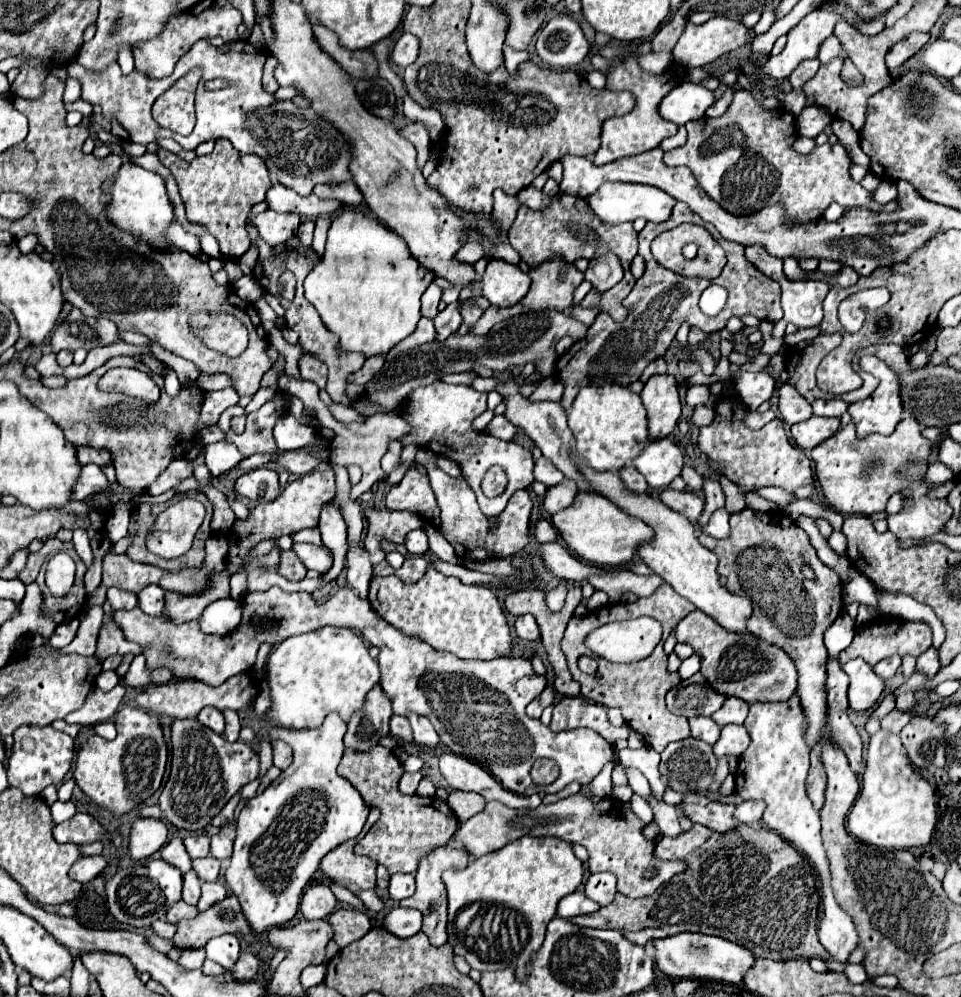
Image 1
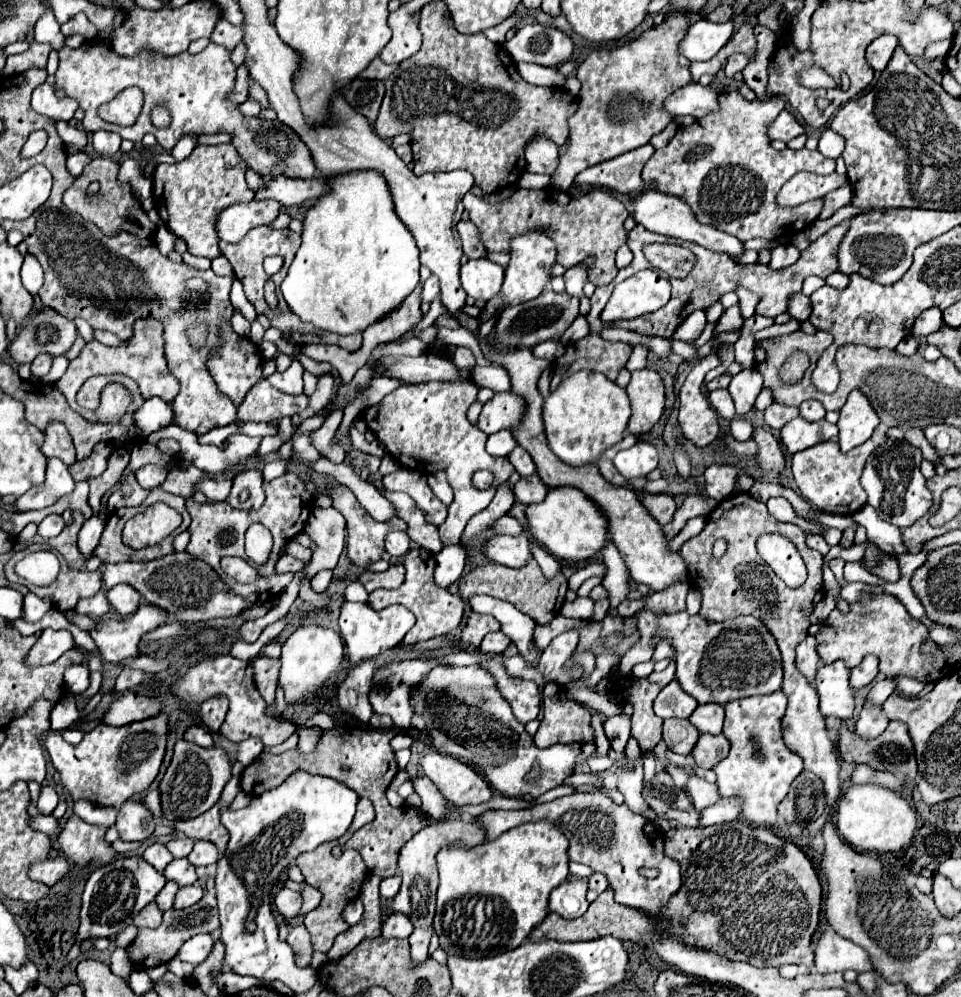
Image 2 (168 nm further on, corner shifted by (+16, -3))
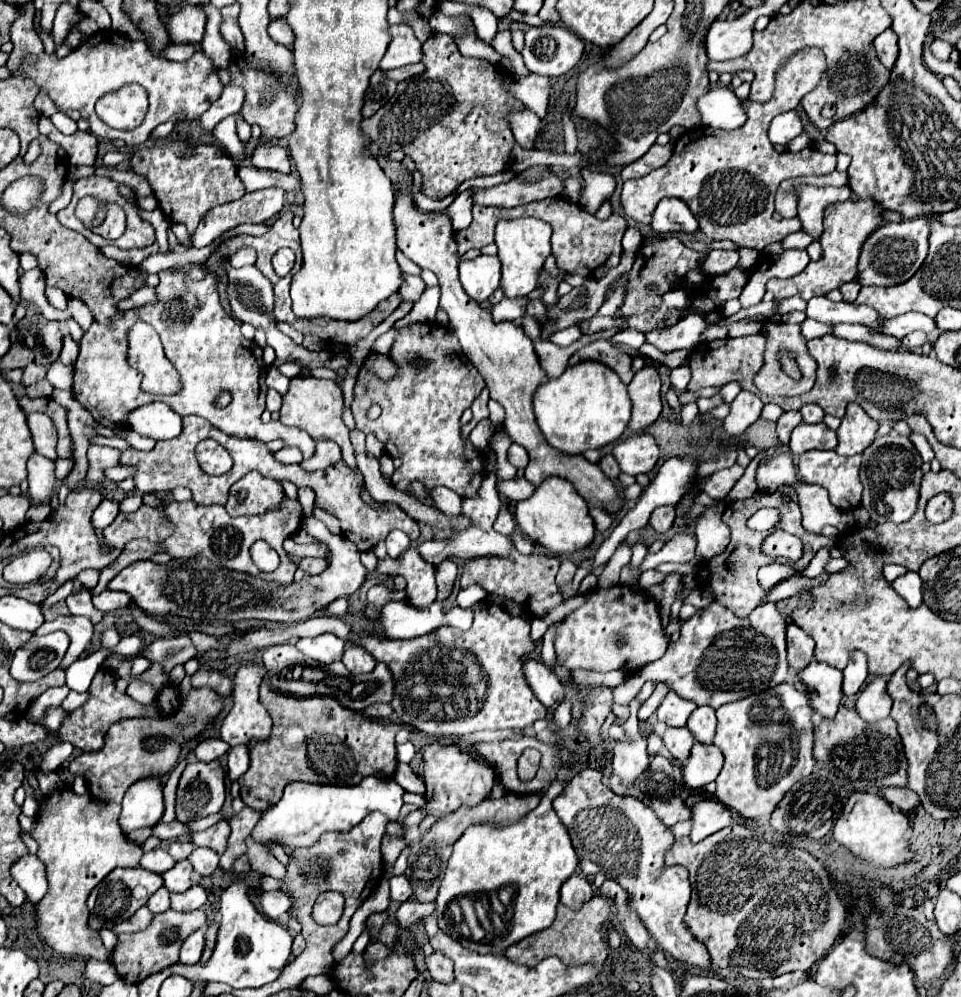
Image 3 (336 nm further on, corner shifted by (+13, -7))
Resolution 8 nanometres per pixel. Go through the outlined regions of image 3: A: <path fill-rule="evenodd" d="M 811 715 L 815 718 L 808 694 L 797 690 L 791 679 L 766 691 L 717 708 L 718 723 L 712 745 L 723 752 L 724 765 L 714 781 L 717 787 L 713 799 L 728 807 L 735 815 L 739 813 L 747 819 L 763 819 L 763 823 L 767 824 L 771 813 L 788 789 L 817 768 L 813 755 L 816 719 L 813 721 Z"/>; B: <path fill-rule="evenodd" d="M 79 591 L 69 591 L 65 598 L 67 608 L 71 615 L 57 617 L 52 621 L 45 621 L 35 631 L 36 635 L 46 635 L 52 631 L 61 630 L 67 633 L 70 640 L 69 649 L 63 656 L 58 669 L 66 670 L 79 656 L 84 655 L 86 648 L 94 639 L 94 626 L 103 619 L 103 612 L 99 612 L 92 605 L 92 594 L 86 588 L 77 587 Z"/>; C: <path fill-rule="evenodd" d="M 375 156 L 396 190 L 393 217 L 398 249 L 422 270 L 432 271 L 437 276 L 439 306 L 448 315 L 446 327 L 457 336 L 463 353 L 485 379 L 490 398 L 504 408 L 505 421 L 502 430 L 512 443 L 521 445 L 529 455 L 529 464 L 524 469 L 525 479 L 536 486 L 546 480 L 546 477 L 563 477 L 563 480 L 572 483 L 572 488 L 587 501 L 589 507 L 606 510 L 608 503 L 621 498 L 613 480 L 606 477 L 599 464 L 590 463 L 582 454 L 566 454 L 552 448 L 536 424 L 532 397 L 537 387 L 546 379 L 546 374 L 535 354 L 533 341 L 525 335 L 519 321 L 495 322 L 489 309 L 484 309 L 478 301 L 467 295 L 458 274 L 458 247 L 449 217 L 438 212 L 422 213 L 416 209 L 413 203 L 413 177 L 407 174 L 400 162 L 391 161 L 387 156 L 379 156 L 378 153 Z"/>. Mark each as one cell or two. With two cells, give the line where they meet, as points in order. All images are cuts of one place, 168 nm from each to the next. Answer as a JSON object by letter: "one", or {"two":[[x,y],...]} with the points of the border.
{"A":"one","B":{"two":[[71,615],[85,616],[93,626]]},"C":"one"}

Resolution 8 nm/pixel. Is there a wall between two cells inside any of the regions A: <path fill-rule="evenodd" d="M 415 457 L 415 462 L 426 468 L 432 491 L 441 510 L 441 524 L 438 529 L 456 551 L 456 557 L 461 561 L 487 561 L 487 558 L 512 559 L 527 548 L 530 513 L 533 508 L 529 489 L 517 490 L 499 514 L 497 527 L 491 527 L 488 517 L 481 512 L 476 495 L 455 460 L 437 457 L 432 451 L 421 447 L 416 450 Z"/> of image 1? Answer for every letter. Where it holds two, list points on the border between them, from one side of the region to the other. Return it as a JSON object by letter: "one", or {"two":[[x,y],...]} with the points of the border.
{"A":{"two":[[437,457],[437,465],[446,473],[453,477],[462,476]]}}

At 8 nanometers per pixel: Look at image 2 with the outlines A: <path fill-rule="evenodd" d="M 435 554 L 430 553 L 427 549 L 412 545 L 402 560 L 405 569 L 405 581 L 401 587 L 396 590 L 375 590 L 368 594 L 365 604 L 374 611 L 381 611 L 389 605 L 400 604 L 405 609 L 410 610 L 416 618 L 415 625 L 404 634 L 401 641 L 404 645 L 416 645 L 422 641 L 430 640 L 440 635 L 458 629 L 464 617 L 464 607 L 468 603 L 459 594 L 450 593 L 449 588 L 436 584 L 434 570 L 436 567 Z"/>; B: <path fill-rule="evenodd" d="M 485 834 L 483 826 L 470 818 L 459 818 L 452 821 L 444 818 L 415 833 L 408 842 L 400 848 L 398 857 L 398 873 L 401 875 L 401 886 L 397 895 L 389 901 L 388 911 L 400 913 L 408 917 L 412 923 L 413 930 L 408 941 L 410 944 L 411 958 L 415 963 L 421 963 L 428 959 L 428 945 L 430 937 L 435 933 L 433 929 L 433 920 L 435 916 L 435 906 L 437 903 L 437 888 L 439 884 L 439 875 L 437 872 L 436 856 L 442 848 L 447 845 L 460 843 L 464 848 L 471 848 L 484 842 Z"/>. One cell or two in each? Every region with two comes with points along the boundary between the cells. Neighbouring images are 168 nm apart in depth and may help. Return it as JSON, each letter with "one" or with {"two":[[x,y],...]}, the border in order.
{"A":"one","B":"one"}

